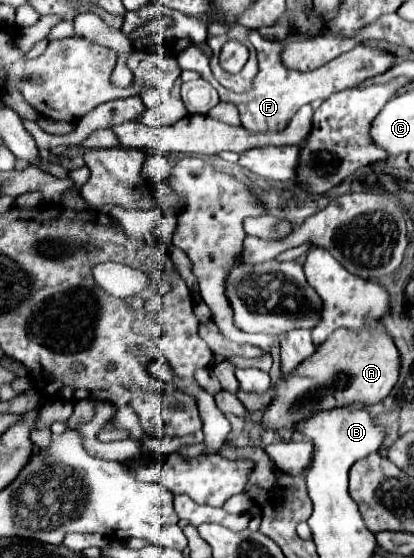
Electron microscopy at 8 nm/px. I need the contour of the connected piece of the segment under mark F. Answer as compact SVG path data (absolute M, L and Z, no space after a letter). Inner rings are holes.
M256 30L250 32L250 40L252 46L258 52L258 66L260 72L254 78L254 88L250 92L244 94L236 94L226 90L224 86L220 86L212 72L210 72L210 60L206 54L202 52L200 45L191 45L184 49L184 52L176 55L176 60L182 70L197 70L204 80L208 80L214 88L218 88L220 100L222 102L232 102L242 118L242 126L250 132L278 132L284 130L290 122L290 118L298 112L300 106L304 104L312 104L312 102L322 102L326 100L332 92L344 90L344 88L352 88L368 78L374 78L378 74L384 74L386 70L390 70L396 62L398 56L386 52L386 50L378 50L378 48L370 48L370 46L354 46L350 52L342 54L340 58L334 58L334 62L328 62L316 70L310 72L298 72L298 70L288 70L286 66L282 66L282 50L284 50L284 42L274 42L274 40L264 40Z

